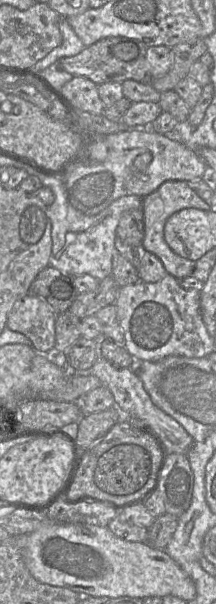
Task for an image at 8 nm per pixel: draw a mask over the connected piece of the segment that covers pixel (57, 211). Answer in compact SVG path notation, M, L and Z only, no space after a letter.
M30 167L29 175L39 178L42 185L52 190L55 200L49 207L52 223L52 252L49 265L66 275L90 275L99 281L112 275L112 258L115 248L116 229L121 215L132 209L142 208L143 198L127 195L113 201L107 208L96 215L84 215L69 202L65 187L65 178L47 175Z

